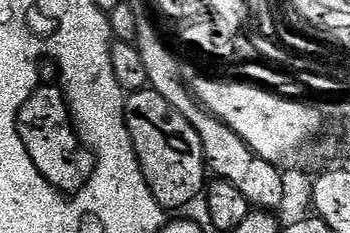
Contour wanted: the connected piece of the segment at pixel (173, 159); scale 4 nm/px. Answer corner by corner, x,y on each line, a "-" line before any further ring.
150,87
128,93
125,121
139,166
147,178
147,186
151,186
151,194
155,194
161,208
185,208
197,195
198,199
206,191
207,165
199,134
195,134
191,122
187,122
187,118
183,118
167,98
163,98
163,94

